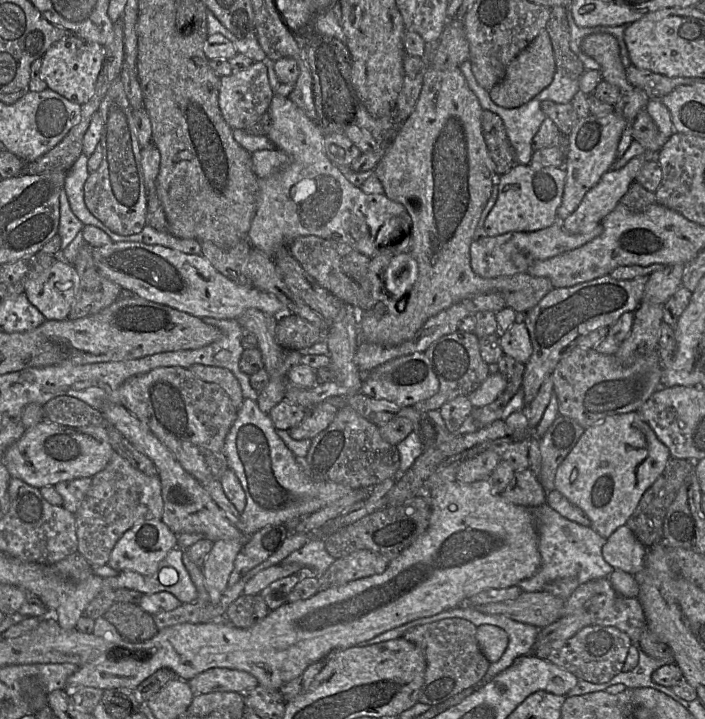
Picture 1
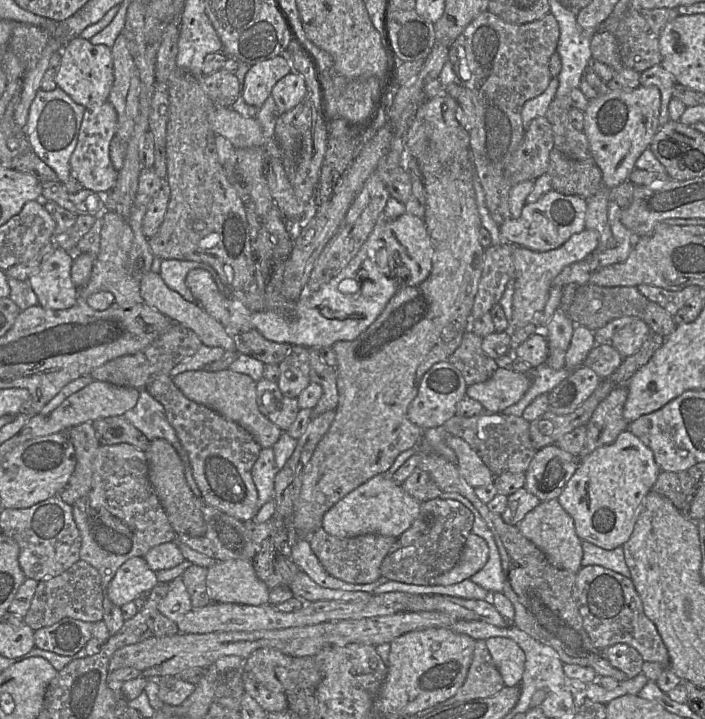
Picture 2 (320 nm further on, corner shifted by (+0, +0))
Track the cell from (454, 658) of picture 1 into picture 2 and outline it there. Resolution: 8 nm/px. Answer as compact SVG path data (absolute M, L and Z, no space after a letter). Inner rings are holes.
M476 640L465 681L453 696L455 701L491 697L504 686L503 679L487 649L486 641Z

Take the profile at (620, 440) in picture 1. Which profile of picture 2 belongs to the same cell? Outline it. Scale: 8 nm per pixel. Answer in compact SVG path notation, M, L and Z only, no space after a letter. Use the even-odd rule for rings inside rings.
M626 429L613 443L601 446L579 460L577 469L557 499L573 518L581 540L612 550L622 547L630 538L642 501L652 490L660 472L652 450Z

